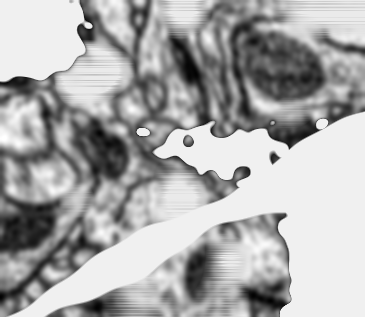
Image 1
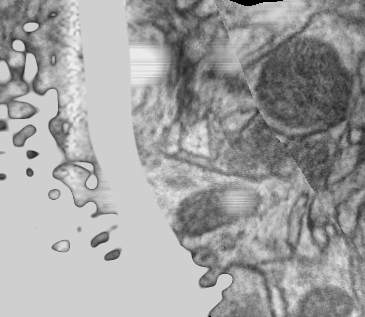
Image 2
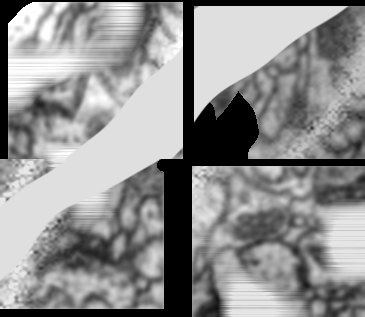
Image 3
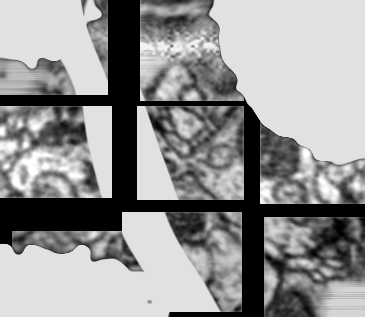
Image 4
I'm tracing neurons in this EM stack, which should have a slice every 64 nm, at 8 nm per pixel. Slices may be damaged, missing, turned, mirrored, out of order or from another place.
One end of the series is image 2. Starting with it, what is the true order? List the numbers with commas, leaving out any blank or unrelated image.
2, 4, 3, 1

